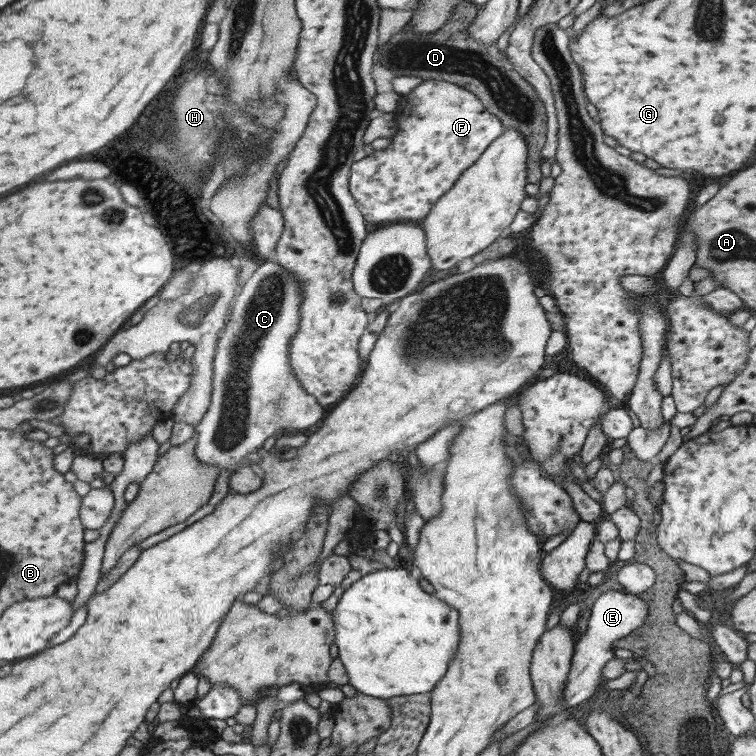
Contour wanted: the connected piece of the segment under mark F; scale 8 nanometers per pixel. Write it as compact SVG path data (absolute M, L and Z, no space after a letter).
M424 80L397 104L397 133L389 147L351 166L349 189L369 227L408 221L420 224L434 203L506 129L465 88L443 80Z

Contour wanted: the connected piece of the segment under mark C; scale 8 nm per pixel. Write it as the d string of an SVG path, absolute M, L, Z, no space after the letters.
M263 262L239 290L230 306L228 324L225 324L215 346L210 407L195 425L194 452L200 462L219 466L220 472L229 470L248 454L260 450L270 436L281 435L284 430L312 430L324 418L324 408L314 396L304 392L290 366L290 341L300 327L300 303L300 283L276 262Z

